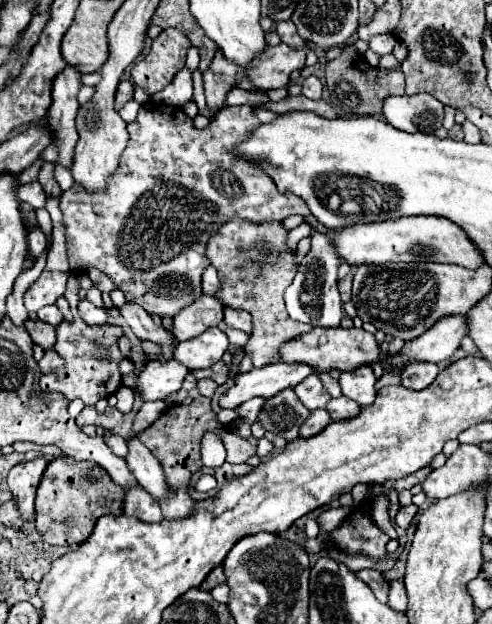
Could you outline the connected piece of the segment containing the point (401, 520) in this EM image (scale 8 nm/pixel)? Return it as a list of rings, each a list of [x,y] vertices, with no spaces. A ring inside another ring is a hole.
[[[412,503],[406,505],[406,507],[400,507],[394,523],[396,523],[398,527],[402,527],[402,529],[408,529],[410,523],[412,523],[412,519],[414,519],[414,515],[416,515],[416,511],[418,511],[418,507],[412,505]]]

